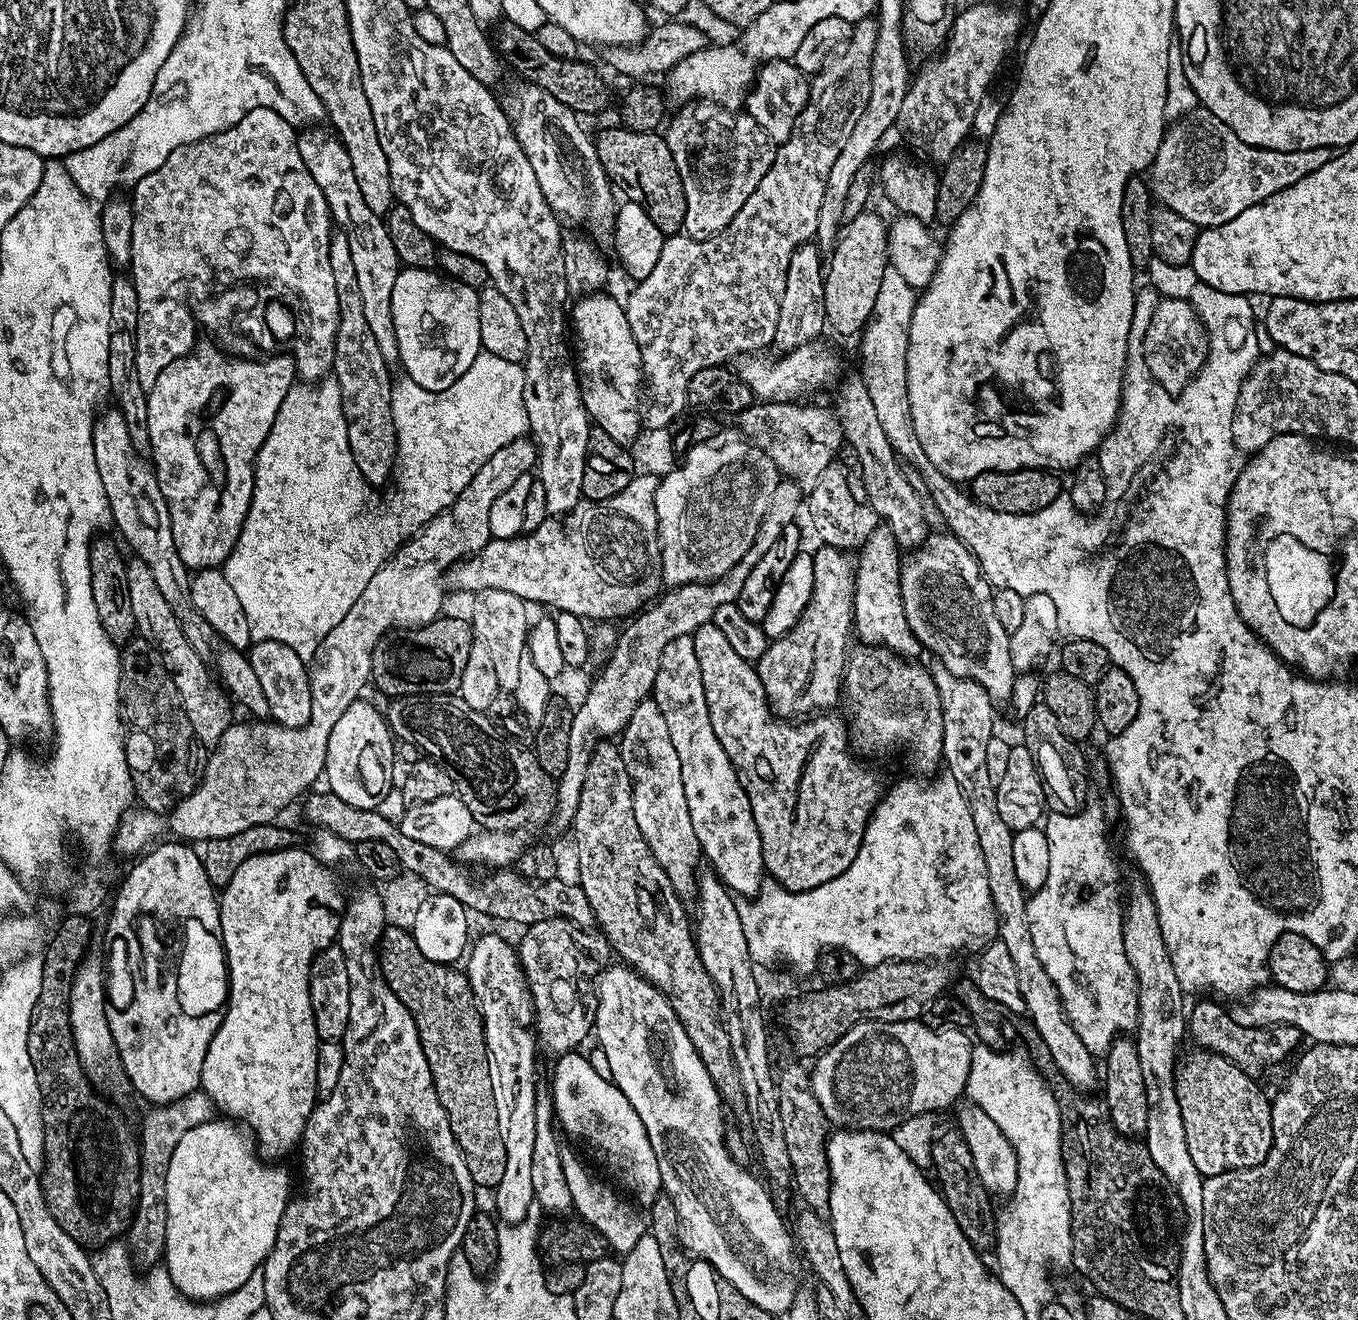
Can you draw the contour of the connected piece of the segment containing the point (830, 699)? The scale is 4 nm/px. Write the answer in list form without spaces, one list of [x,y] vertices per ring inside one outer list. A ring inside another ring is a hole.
[[[829,544],[820,546],[812,552],[814,562],[814,590],[806,610],[802,610],[802,618],[784,636],[771,641],[768,649],[762,654],[762,658],[755,665],[756,673],[764,687],[764,693],[768,699],[768,705],[772,707],[777,717],[789,722],[797,718],[808,718],[817,710],[832,710],[842,696],[844,682],[844,669],[846,667],[846,651],[848,635],[854,632],[852,623],[852,603],[854,602],[854,590],[856,589],[856,577],[854,564],[847,551],[835,548]]]

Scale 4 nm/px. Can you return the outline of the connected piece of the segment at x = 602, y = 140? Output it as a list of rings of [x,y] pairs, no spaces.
[[[623,126],[615,127],[604,128],[594,136],[596,153],[601,166],[604,167],[604,173],[621,193],[625,192],[623,195],[627,199],[635,200],[646,210],[646,214],[650,214],[650,218],[654,218],[654,226],[658,226],[658,230],[663,232],[665,237],[677,235],[683,229],[686,218],[686,194],[684,183],[678,174],[678,166],[674,162],[674,154],[670,154],[667,139],[659,131],[635,132]]]

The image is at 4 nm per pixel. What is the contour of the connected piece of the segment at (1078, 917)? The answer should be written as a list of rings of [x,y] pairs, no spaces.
[[[1096,804],[1071,814],[1051,811],[1043,829],[1049,843],[1049,873],[1043,886],[1028,899],[1027,922],[1035,953],[1058,986],[1068,1021],[1078,1030],[1078,1038],[1082,1038],[1086,1050],[1100,1058],[1121,1034],[1135,1029],[1138,1018],[1137,979],[1122,941],[1124,913],[1118,864],[1112,856],[1104,812]]]

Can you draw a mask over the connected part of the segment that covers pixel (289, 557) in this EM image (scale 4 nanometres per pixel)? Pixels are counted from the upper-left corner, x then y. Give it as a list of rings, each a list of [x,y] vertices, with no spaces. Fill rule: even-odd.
[[[480,359],[475,364],[472,372],[465,375],[464,387],[458,394],[441,396],[429,395],[418,382],[414,382],[406,374],[401,375],[392,385],[392,417],[396,427],[396,466],[394,469],[394,484],[396,480],[396,492],[389,494],[385,500],[376,500],[373,485],[368,484],[362,478],[362,474],[357,472],[356,463],[352,457],[352,451],[348,445],[348,423],[344,420],[344,403],[342,394],[334,390],[331,379],[324,378],[315,386],[309,386],[304,382],[293,384],[292,389],[282,398],[282,406],[278,406],[278,418],[274,418],[274,426],[270,426],[270,434],[266,434],[266,442],[256,455],[256,477],[254,478],[254,490],[252,491],[252,501],[250,510],[246,514],[246,522],[242,526],[242,534],[238,534],[238,542],[234,550],[229,554],[228,559],[222,565],[222,571],[226,582],[230,582],[230,590],[234,590],[235,597],[242,604],[242,610],[246,610],[246,622],[250,622],[250,634],[253,641],[273,640],[288,646],[298,654],[298,658],[305,662],[311,661],[316,655],[318,646],[342,618],[346,618],[346,613],[350,611],[350,606],[358,602],[362,590],[370,583],[370,578],[383,566],[385,562],[400,548],[401,544],[406,543],[410,536],[416,535],[425,524],[429,524],[441,510],[448,508],[466,490],[470,478],[478,474],[482,462],[490,458],[490,454],[498,454],[502,446],[510,442],[521,439],[529,431],[526,406],[523,404],[524,369],[520,364],[506,362],[502,368],[492,368],[490,364],[484,366],[484,359]],[[496,370],[504,370],[504,376],[496,376]]]

